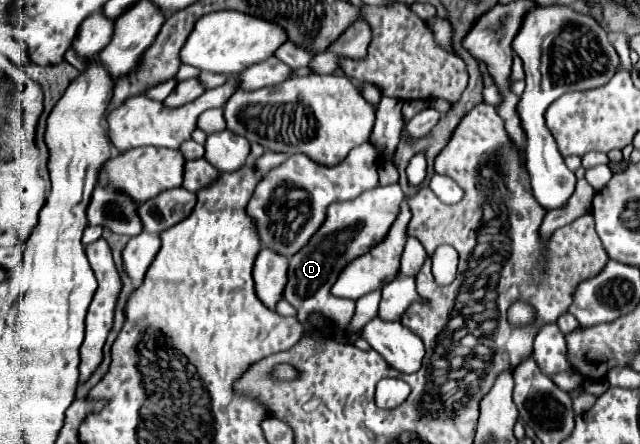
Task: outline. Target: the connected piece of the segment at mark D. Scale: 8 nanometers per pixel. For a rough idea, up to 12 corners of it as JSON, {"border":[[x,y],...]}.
{"border":[[400,185],[328,207],[288,257],[284,299],[300,321],[346,329],[356,301],[330,287],[346,263],[384,239]]}

